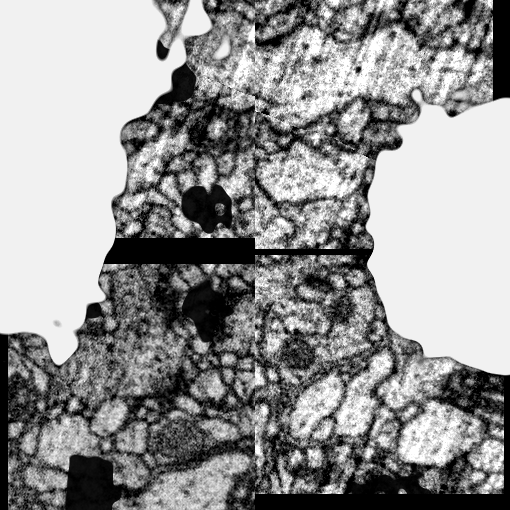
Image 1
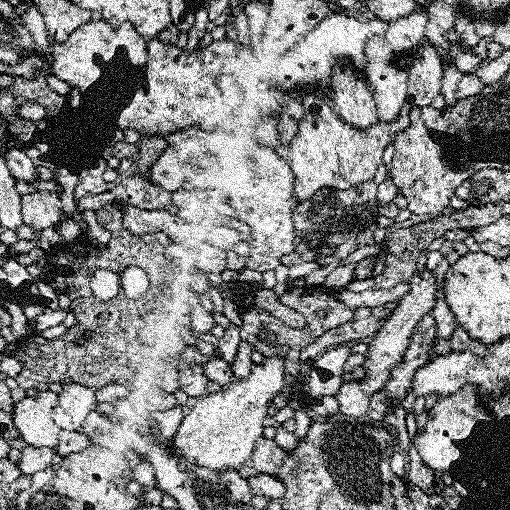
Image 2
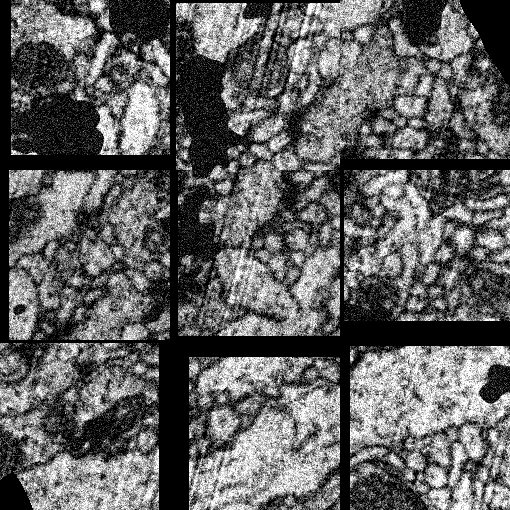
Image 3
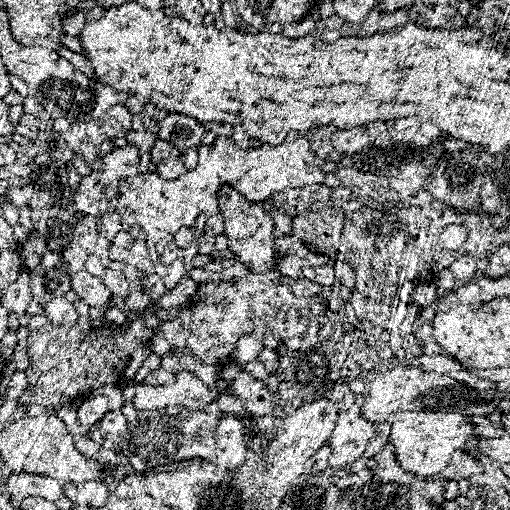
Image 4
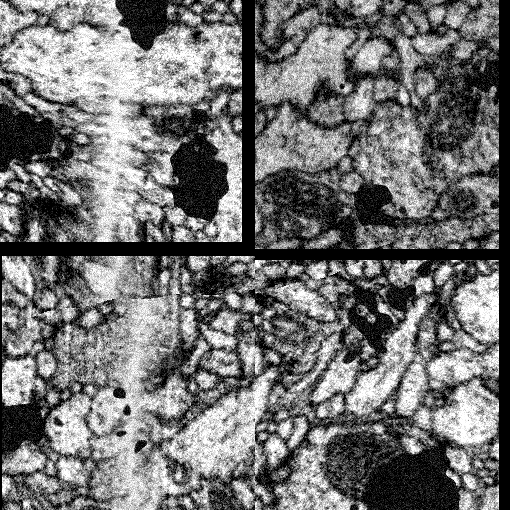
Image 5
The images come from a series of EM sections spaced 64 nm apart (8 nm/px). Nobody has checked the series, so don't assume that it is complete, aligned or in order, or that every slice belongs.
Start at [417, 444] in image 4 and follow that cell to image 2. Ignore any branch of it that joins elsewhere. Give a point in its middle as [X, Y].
[452, 425]

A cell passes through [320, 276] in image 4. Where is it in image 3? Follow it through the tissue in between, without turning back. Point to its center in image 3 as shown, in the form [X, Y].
[153, 270]

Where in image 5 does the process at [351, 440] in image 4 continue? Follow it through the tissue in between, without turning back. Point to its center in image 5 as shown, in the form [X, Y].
[374, 387]

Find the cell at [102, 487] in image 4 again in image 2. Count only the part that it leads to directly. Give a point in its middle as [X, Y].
[33, 459]

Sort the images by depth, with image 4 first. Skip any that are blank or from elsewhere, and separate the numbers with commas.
4, 3, 1, 5, 2

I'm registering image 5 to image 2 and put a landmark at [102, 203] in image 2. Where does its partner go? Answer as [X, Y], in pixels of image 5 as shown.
[69, 169]

